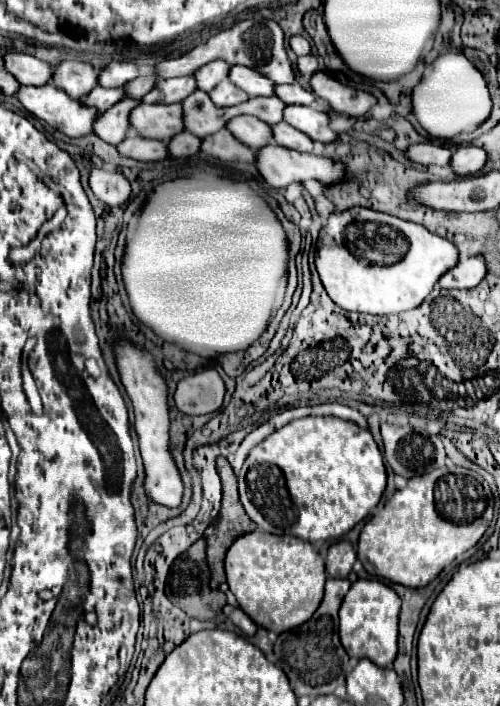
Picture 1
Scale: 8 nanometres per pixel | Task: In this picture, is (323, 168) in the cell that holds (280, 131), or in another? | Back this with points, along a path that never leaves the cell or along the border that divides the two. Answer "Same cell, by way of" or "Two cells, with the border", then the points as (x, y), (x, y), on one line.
Two cells, with the border (272, 141), (275, 144), (280, 144), (281, 146), (285, 146), (285, 148), (290, 148), (291, 150), (296, 150), (297, 152), (312, 153)

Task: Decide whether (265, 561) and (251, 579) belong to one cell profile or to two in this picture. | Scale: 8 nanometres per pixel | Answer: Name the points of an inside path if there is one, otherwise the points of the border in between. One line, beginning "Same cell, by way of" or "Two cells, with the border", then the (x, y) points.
Same cell, by way of (269, 571), (252, 574)

